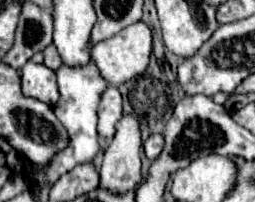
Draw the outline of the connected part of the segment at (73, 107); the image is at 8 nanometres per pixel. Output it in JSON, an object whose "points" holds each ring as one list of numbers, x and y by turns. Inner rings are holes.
{"points":[[90,61,88,65,84,65,82,69,70,69,70,65,62,65,58,71,58,91,60,91,60,99,58,99,58,111,54,107,56,117,60,119,60,123,66,127,68,135,70,135,70,145,60,151,50,167,42,173,42,175,34,175,32,165,26,163,26,175,28,179,40,179,42,183,54,183,60,175,68,173,70,169,74,169,80,163,92,161,98,153,98,133,96,133,96,125,98,125,98,101,102,99,102,93,106,91,106,79,98,73,98,69,94,69,94,63]]}

